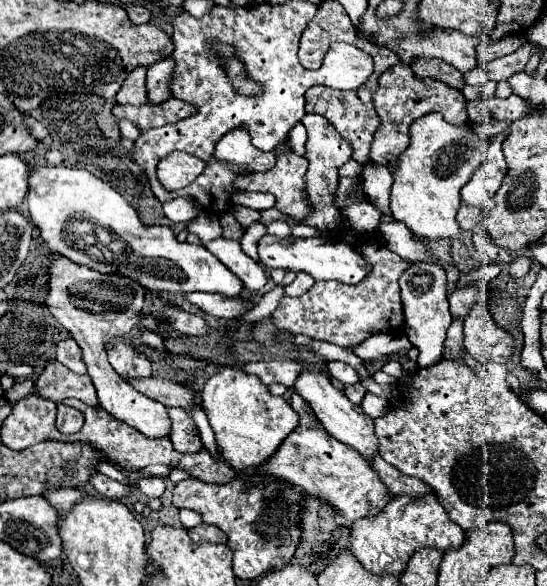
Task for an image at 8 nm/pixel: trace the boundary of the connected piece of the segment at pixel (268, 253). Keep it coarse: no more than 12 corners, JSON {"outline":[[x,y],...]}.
{"outline":[[262,236],[260,264],[362,282],[372,264],[326,238]]}

